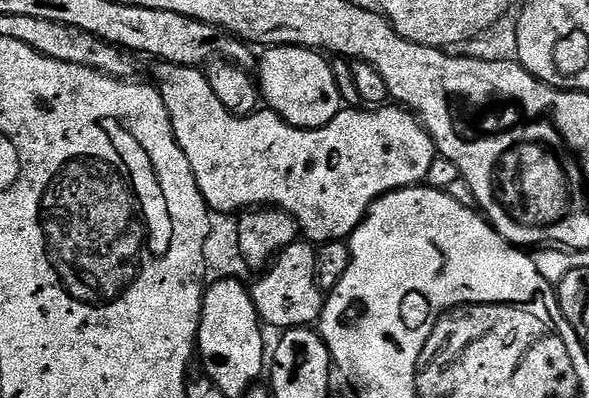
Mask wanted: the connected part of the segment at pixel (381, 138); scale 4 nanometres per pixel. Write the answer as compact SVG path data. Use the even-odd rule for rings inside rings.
M158 61L153 70L152 81L161 93L163 104L169 113L169 119L175 132L175 140L179 148L183 148L183 156L187 156L187 164L191 164L191 172L199 184L199 192L203 196L206 206L210 211L221 214L233 214L244 211L246 208L276 208L286 210L290 216L297 221L298 231L310 243L320 244L322 242L340 242L348 239L353 231L357 229L366 214L384 194L390 194L393 190L405 190L409 186L420 186L426 181L425 177L433 170L433 161L438 161L437 146L431 140L431 136L421 125L420 118L416 114L402 108L397 104L385 104L380 108L343 108L328 124L320 126L314 130L304 130L298 126L293 126L285 122L274 110L268 108L258 109L257 113L249 114L246 118L241 118L237 114L227 112L223 104L219 101L219 96L211 92L211 84L208 77L196 66L176 66L170 62Z

